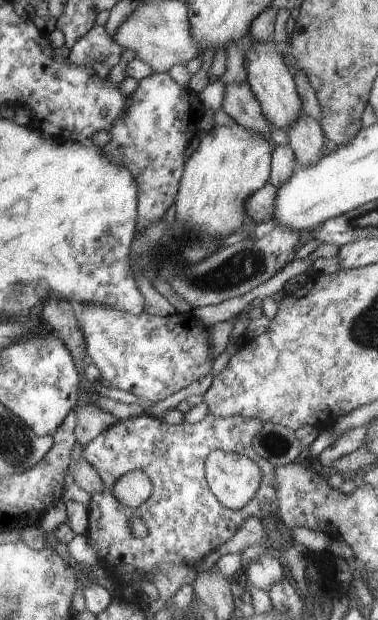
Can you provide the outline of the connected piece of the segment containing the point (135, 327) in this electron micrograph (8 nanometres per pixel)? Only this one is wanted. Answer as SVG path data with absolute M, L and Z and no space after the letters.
M79 305L75 306L75 310L77 325L85 337L86 355L91 357L92 363L99 369L101 382L127 393L132 392L142 402L149 401L157 405L159 401L204 378L213 367L213 351L209 351L209 331L191 313L175 313L166 317L146 312L131 315L103 305Z

